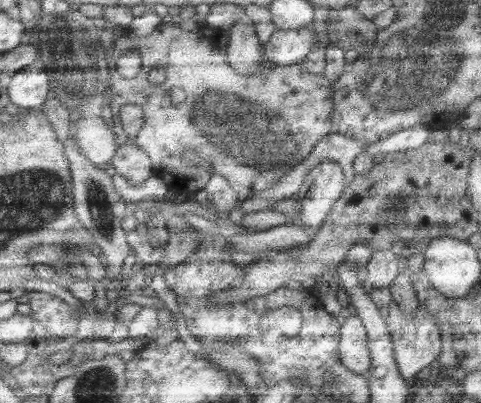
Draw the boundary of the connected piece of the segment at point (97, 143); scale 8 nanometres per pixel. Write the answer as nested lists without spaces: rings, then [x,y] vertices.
[[[101,115],[81,117],[79,123],[75,123],[73,133],[77,135],[81,151],[85,153],[85,157],[91,159],[93,165],[101,169],[107,163],[113,163],[113,157],[117,155],[119,149],[119,141],[113,129],[109,129],[107,121],[101,119]]]

